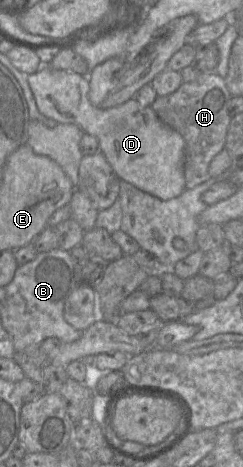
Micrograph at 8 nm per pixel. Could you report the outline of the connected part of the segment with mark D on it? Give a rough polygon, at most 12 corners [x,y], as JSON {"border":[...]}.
{"border":[[42,65],[40,113],[95,136],[120,180],[161,200],[186,190],[186,142],[151,106],[109,109],[87,76]]}

